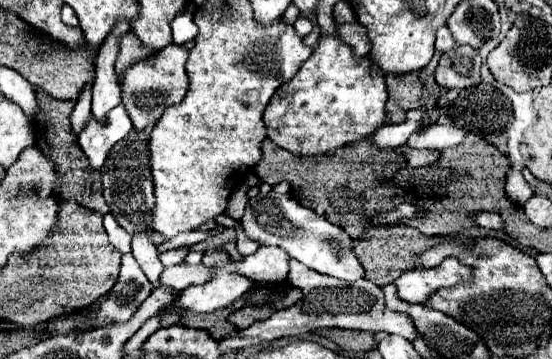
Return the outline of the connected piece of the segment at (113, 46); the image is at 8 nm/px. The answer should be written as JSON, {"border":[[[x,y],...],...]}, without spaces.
{"border":[[[121,17],[97,53],[95,81],[93,81],[93,109],[91,109],[91,113],[97,119],[105,119],[105,115],[121,103],[121,91],[119,91],[119,83],[117,83],[115,61],[117,61],[121,37],[129,31],[131,31],[129,19]]]}

